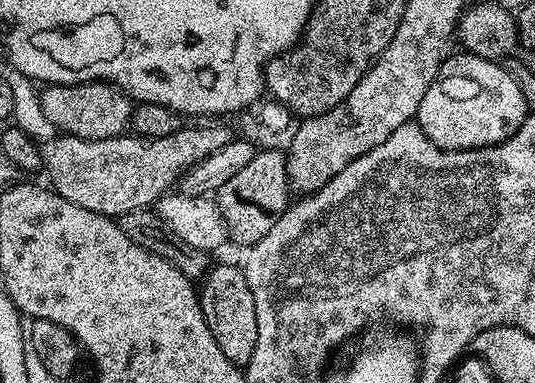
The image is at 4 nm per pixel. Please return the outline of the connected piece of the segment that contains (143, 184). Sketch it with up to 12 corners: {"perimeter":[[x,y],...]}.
{"perimeter":[[222,122],[157,140],[41,145],[53,191],[104,216],[156,203],[236,138]]}

